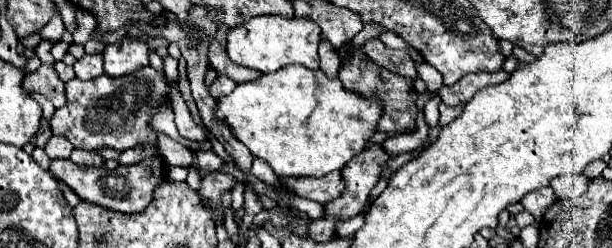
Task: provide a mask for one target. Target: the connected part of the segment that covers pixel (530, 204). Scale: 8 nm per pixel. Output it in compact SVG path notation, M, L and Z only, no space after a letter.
M540 187L536 191L530 191L524 195L522 205L526 211L530 211L536 219L542 219L542 215L546 213L546 209L556 201L556 195L552 191L552 187Z

